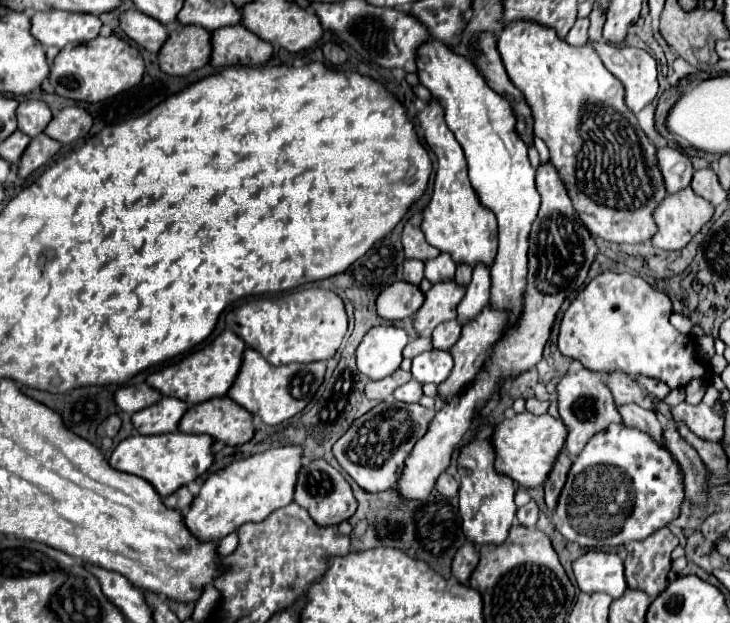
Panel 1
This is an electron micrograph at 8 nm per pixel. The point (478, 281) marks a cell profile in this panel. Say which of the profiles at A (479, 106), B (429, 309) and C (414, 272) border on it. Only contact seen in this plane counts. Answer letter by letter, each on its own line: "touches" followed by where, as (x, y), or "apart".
A: touches (491, 284)
B: touches (459, 302)
C: apart

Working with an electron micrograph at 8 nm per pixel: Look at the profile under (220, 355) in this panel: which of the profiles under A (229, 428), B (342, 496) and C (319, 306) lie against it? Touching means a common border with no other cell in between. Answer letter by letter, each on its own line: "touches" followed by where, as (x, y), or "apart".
A: touches (208, 399)
B: apart
C: touches (237, 335)

